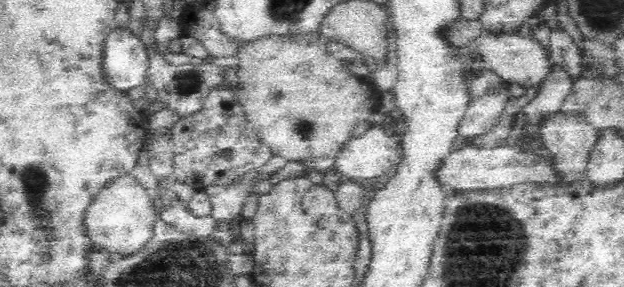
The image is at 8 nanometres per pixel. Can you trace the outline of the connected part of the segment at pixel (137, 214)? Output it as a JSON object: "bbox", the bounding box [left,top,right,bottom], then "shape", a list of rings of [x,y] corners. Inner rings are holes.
{"bbox":[83,174,157,256],"shape":[[[123,174],[107,181],[95,194],[83,216],[85,235],[101,252],[115,252],[127,256],[140,250],[153,238],[157,212],[149,190],[143,188],[133,174]]]}

